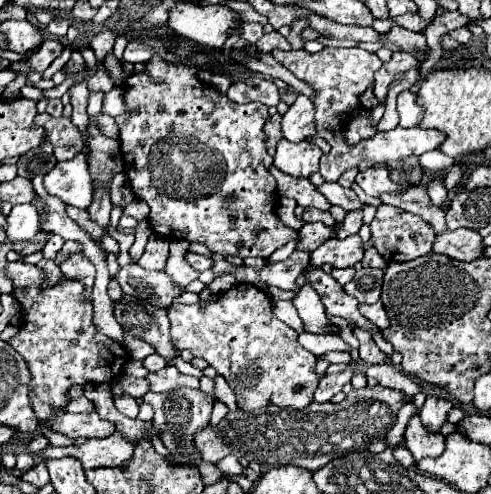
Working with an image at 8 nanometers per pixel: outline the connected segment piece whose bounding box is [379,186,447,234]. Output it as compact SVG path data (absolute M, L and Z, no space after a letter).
M411 186L409 192L403 192L401 196L397 194L385 194L379 198L381 204L387 204L387 206L397 206L405 212L411 212L411 214L417 214L421 216L425 222L429 222L437 234L445 232L447 230L447 224L445 224L445 212L441 208L437 208L427 190L423 186Z

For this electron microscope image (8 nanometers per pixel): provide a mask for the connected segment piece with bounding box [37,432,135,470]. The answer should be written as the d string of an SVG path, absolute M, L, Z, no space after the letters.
M113 432L113 436L107 436L105 440L85 440L81 446L47 446L45 450L37 452L43 460L51 458L63 458L71 456L81 460L83 468L103 468L103 466L121 466L133 456L135 444L125 440L119 432Z

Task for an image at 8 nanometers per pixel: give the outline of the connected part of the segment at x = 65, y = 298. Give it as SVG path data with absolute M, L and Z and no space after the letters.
M9 262L7 276L15 284L13 296L21 304L23 316L19 332L7 342L29 364L33 376L29 400L39 420L51 418L57 408L63 408L69 402L67 392L73 384L109 384L123 372L129 354L121 344L117 344L117 340L109 340L109 336L101 336L101 332L93 328L93 306L85 300L85 286L81 282L67 280L43 290L43 272L25 262Z

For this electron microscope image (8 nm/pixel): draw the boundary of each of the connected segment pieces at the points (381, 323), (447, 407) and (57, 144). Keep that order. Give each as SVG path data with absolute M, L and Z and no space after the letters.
M375 302L375 304L359 304L359 308L361 308L361 316L365 316L369 322L373 322L379 330L389 328L389 318L387 318L381 302Z
M427 396L425 404L419 412L423 426L429 432L437 432L445 424L447 414L451 412L451 408L453 408L451 400L445 400L445 398L439 398L439 396Z
M39 114L35 116L35 124L45 130L45 136L51 142L57 160L71 160L81 152L81 132L71 124L69 118L53 118L49 114Z

